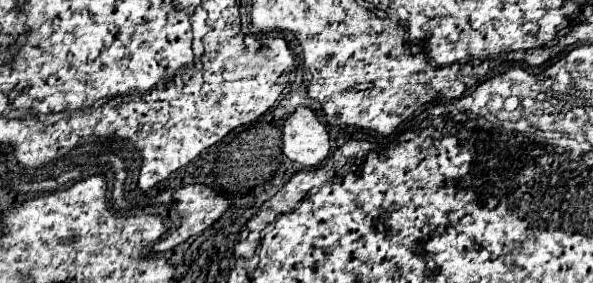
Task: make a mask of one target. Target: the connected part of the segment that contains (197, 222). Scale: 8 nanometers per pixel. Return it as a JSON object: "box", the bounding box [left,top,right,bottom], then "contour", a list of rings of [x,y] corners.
{"box":[152,184,230,252],"contour":[[[196,184],[196,186],[184,186],[172,194],[172,202],[176,202],[176,210],[180,216],[180,226],[172,232],[168,232],[168,238],[160,238],[152,252],[168,252],[174,246],[182,244],[194,234],[200,234],[208,226],[212,226],[226,208],[230,208],[230,200],[226,200],[224,194],[218,194],[216,190]]]}

